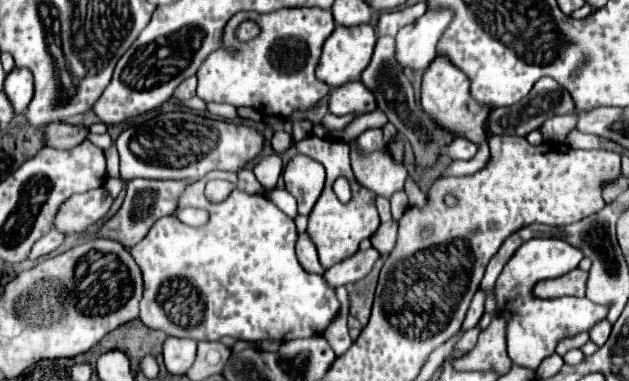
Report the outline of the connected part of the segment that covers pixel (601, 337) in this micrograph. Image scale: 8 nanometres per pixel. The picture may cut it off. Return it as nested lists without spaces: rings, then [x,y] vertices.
[[[601,319],[599,323],[595,323],[595,325],[591,327],[591,331],[589,331],[591,341],[593,341],[595,345],[599,345],[599,347],[607,341],[609,333],[611,333],[611,323],[609,323],[607,319]]]

